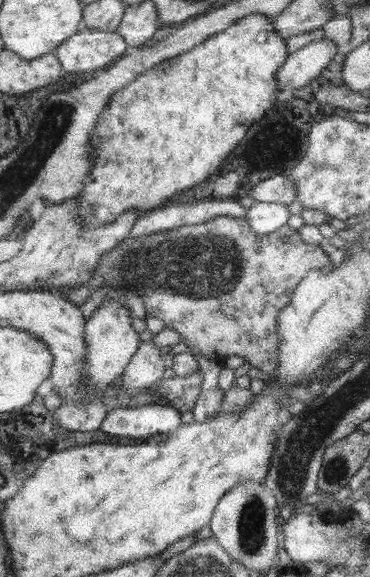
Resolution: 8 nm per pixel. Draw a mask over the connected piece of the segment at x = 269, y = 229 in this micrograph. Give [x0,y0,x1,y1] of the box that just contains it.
[248,201,291,236]

